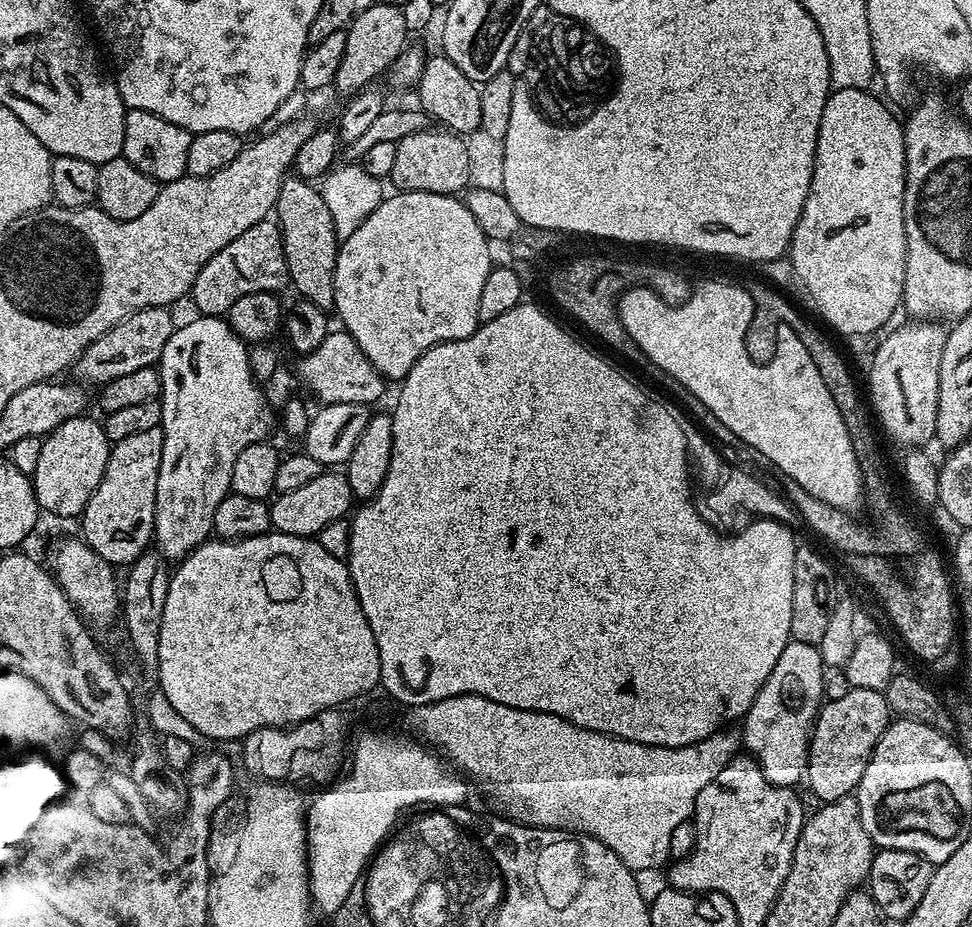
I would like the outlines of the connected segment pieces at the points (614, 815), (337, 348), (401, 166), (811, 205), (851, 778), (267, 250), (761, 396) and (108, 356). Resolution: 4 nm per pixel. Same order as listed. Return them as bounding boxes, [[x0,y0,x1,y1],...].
[[410,696,742,874],[300,330,386,406],[390,126,471,196],[787,88,906,337],[806,688,890,802],[190,218,289,317],[618,280,866,512],[75,308,174,386]]

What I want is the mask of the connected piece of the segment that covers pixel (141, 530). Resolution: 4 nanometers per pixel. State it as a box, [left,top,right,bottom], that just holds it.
[78,427,164,565]

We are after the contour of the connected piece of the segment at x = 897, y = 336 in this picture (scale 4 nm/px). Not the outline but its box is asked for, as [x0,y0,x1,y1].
[867,320,948,446]

